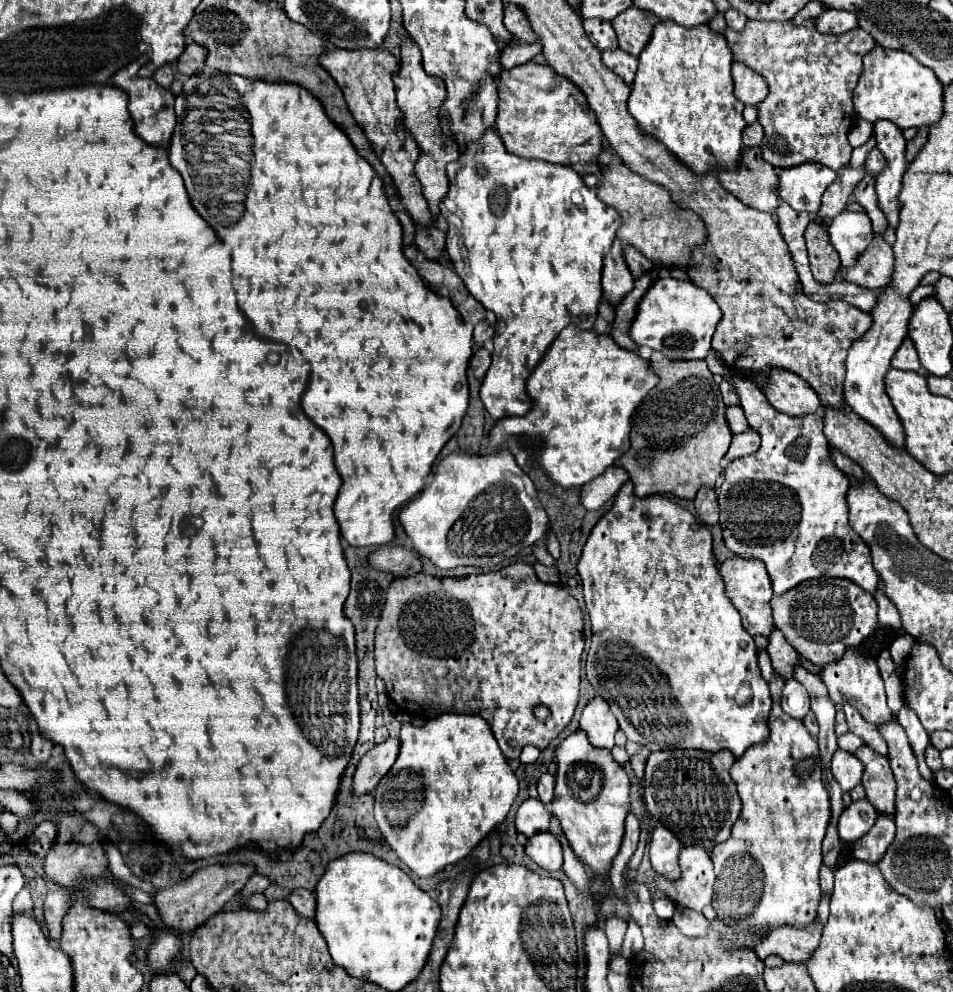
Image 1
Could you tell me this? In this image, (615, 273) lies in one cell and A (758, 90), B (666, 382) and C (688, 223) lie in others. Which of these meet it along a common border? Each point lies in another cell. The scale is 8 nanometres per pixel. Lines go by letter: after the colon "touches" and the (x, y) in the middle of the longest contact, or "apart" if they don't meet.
A: apart
B: apart
C: touches (620, 240)

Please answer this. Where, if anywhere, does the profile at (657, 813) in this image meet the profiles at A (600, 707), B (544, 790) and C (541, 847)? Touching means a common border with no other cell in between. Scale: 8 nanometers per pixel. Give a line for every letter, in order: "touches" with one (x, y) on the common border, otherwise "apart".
A: apart
B: apart
C: apart

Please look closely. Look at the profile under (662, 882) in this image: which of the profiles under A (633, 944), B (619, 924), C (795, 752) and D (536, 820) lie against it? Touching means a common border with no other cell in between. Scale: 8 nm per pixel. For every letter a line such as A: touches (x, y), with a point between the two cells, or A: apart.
A: apart
B: apart
C: touches (715, 876)
D: apart

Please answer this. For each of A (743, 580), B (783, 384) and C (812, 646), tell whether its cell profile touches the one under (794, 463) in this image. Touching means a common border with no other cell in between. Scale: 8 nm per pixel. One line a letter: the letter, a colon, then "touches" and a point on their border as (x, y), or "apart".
A: touches (765, 567)
B: touches (780, 411)
C: touches (827, 576)

